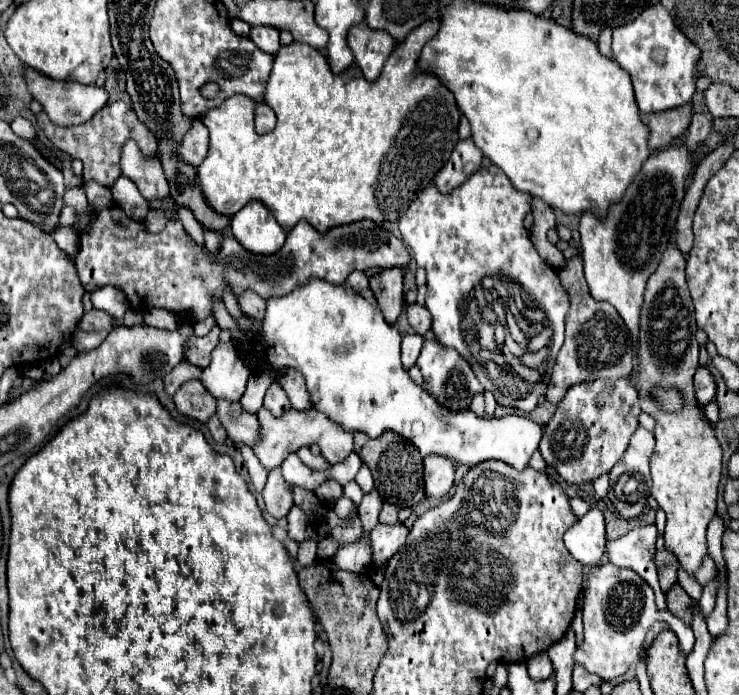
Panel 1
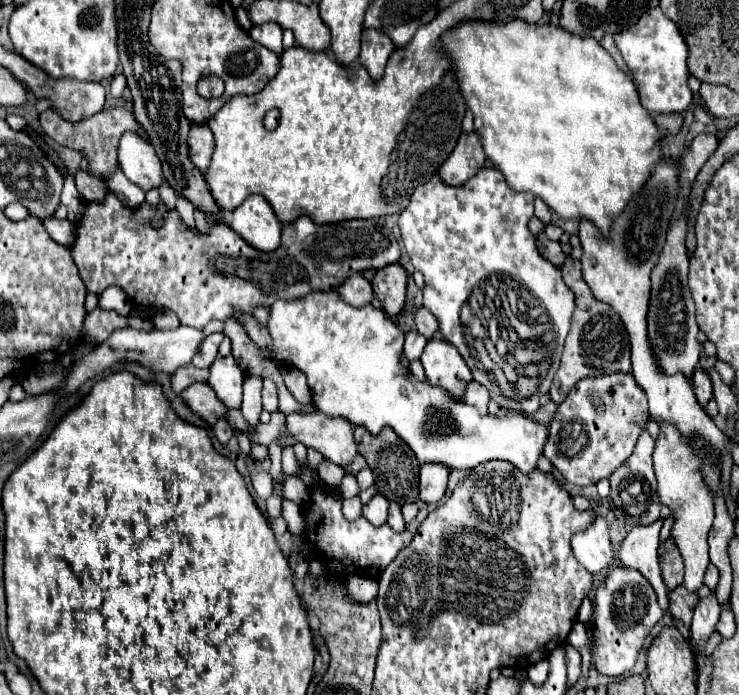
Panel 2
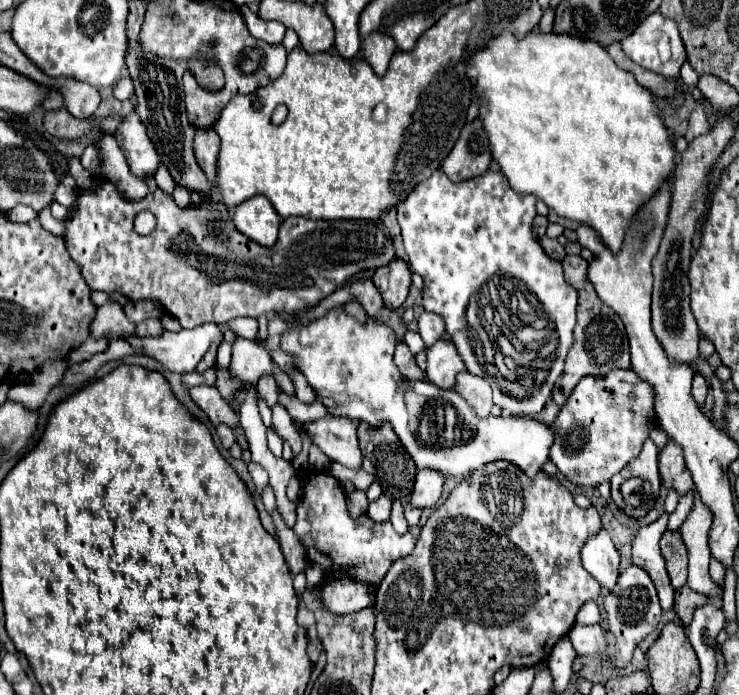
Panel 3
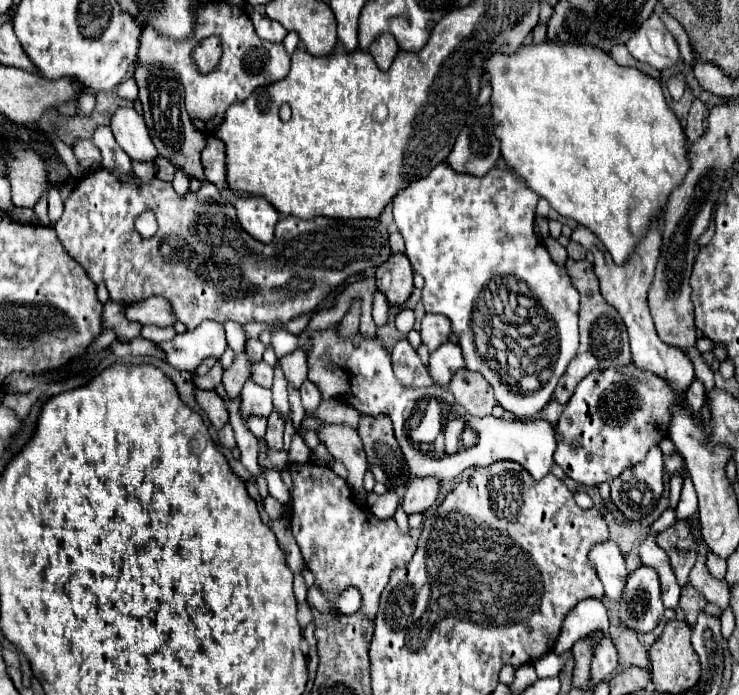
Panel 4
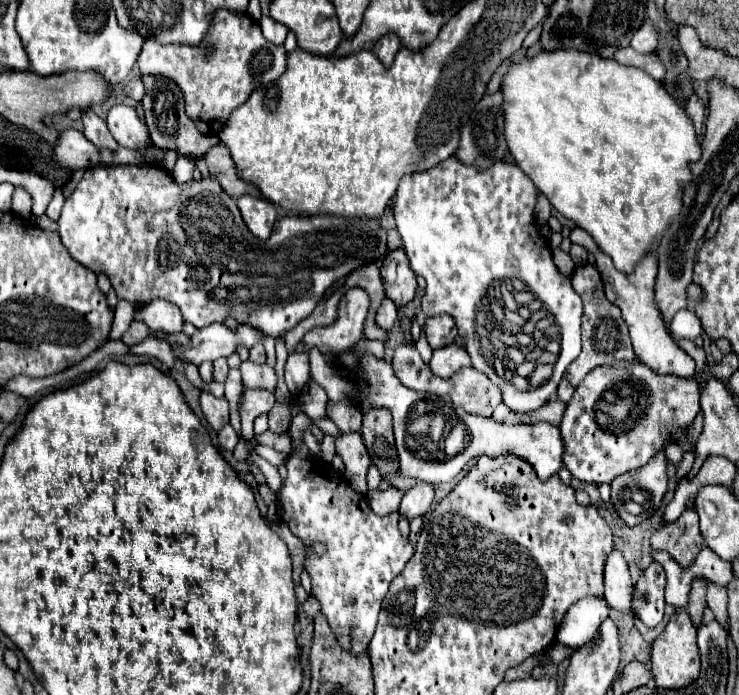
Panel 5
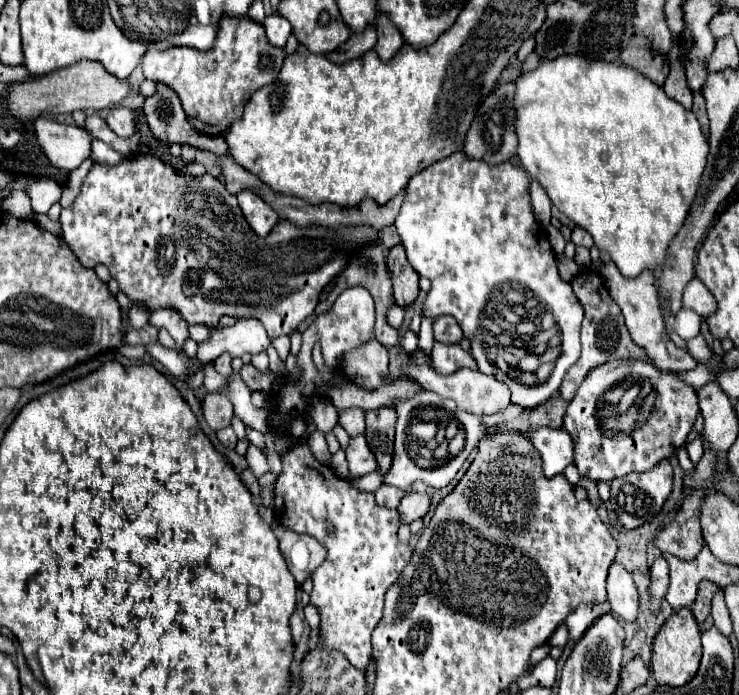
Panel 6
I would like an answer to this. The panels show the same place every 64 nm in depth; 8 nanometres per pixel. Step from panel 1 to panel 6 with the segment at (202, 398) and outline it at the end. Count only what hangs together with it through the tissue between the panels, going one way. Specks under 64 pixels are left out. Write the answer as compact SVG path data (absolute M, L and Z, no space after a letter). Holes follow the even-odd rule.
M212 392L204 398L204 418L212 430L228 428L234 418L234 406L224 392Z

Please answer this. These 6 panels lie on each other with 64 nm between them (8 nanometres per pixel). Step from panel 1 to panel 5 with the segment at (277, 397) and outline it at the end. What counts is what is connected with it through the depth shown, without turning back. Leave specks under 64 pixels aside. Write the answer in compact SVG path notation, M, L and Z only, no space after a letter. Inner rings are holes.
M242 362L240 366L242 382L248 390L276 390L276 372L268 364L254 364L254 362Z

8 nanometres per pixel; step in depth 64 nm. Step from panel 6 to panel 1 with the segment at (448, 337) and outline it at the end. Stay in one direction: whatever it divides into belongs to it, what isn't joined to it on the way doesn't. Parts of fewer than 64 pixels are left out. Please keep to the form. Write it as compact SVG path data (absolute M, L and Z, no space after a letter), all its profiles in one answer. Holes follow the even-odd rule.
M410 304L410 306L406 306L406 312L408 312L408 322L410 322L410 326L418 332L418 334L426 334L426 332L430 332L432 330L432 316L430 316L430 312L424 308L424 306L420 306L420 304Z

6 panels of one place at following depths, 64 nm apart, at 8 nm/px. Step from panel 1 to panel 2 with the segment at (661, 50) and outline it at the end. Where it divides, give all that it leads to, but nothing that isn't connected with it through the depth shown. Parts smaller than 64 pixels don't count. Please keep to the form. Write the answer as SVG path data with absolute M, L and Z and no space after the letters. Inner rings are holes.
M660 8L646 12L636 26L614 36L618 50L626 64L636 72L636 84L640 90L642 104L650 112L684 112L692 100L688 88L688 46L680 36L676 24L668 20Z

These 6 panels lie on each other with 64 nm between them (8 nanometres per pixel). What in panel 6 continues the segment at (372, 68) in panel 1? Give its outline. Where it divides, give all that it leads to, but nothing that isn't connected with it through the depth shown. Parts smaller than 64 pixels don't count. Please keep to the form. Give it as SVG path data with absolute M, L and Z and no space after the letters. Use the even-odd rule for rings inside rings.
M380 14L378 22L376 22L376 34L378 34L378 42L376 42L376 52L380 56L380 60L388 62L404 44L404 38L400 36L400 30L392 24L392 20L388 18L388 14Z

